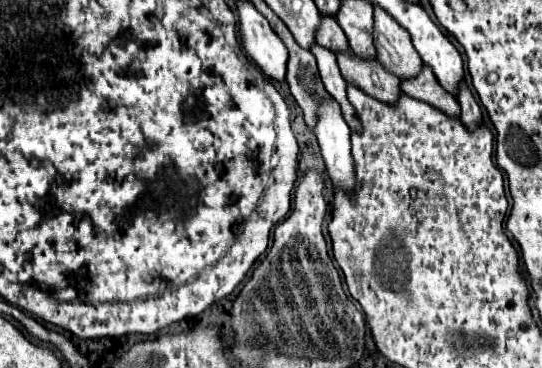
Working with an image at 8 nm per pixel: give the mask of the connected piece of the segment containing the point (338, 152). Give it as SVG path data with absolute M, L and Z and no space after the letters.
M333 97L319 99L317 105L317 123L315 135L321 147L321 155L325 159L331 181L343 185L343 189L351 189L355 185L353 173L353 157L351 157L351 129L341 115L341 107Z

